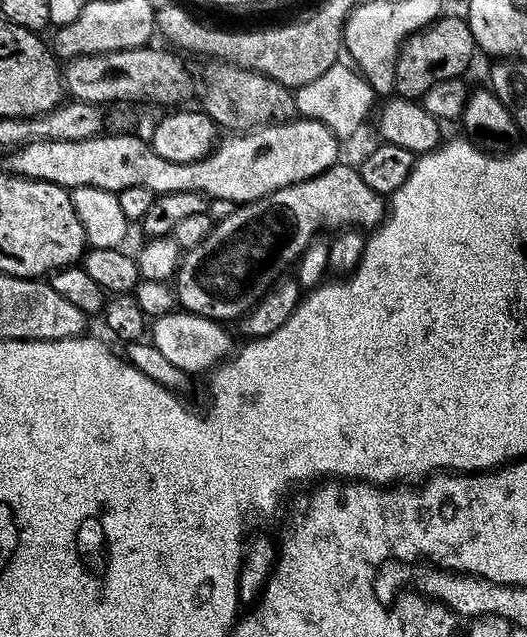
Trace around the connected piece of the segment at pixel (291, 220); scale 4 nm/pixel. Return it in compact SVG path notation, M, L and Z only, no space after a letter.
M336 164L330 166L325 172L321 172L316 178L310 178L304 182L298 182L292 186L281 188L277 192L273 192L264 198L258 198L252 202L245 202L234 207L232 214L227 214L191 251L184 253L179 260L179 266L175 269L175 277L173 279L173 293L176 303L184 311L196 314L197 316L212 318L219 323L227 324L230 318L238 320L243 317L247 311L251 310L257 303L264 298L268 292L280 281L281 276L286 275L292 269L306 252L310 242L321 234L322 226L335 226L334 228L375 228L384 221L385 215L388 213L389 206L385 201L384 195L373 192L373 188L369 188L369 184L365 184L365 180L361 180L358 169L354 165L343 166L344 164Z

